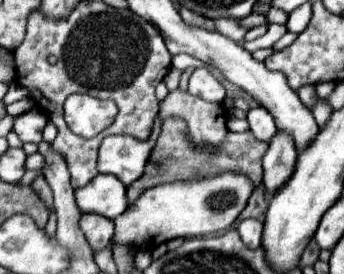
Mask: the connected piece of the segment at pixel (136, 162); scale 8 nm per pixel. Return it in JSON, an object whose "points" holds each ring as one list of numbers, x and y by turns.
{"points":[[156,116,152,134,148,140,132,136,106,136,98,150,98,172,114,174,122,184,130,184,142,176,144,166,152,154,152,146,160,135,162,122]]}

